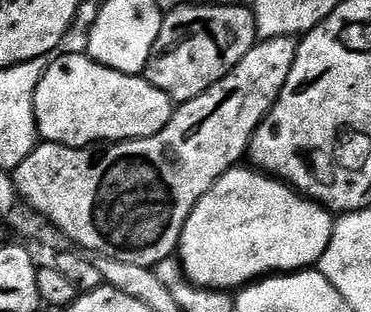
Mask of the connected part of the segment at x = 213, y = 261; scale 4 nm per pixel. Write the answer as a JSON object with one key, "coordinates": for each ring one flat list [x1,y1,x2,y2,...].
{"coordinates":[[239,165,200,197,184,225,177,254,192,283,211,289,241,289,259,277,313,268,328,249,335,222,321,203,298,194,281,179]]}

